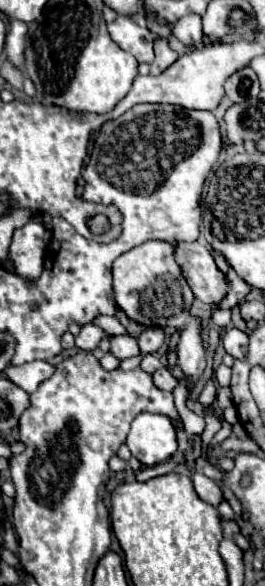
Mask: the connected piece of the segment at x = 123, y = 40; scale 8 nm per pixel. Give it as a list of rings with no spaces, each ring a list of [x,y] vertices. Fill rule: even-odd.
[[[119,16],[113,24],[107,26],[113,42],[131,52],[139,62],[151,64],[153,62],[153,34],[147,26],[139,26],[129,16]]]

